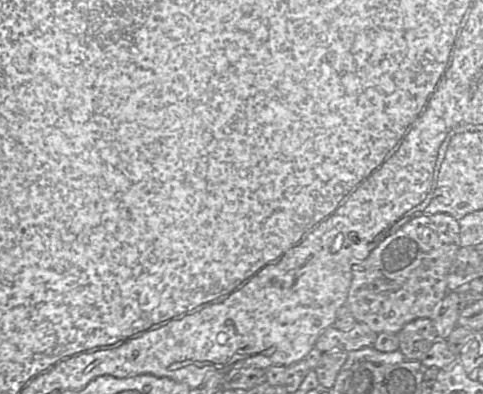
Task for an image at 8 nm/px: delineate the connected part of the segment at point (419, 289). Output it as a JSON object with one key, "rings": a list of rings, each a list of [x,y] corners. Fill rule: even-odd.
{"rings":[[[445,213],[415,217],[381,241],[365,260],[353,266],[345,305],[350,308],[357,322],[366,324],[375,333],[397,334],[408,323],[431,317],[434,307],[449,292],[447,277],[460,248],[457,219]]]}

